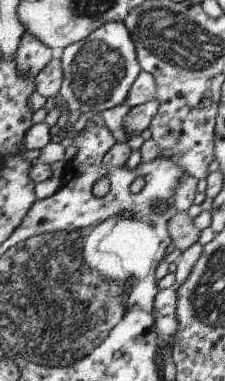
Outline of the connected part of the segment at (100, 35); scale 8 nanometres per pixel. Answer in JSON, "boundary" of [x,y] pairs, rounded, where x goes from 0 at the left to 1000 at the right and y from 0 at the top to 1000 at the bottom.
{"boundary":[[[484,55],[369,105],[289,123],[262,157],[280,181],[262,260],[298,270],[320,315],[387,289],[444,299],[529,278],[569,257],[631,184],[582,87],[551,58],[520,55]]]}

